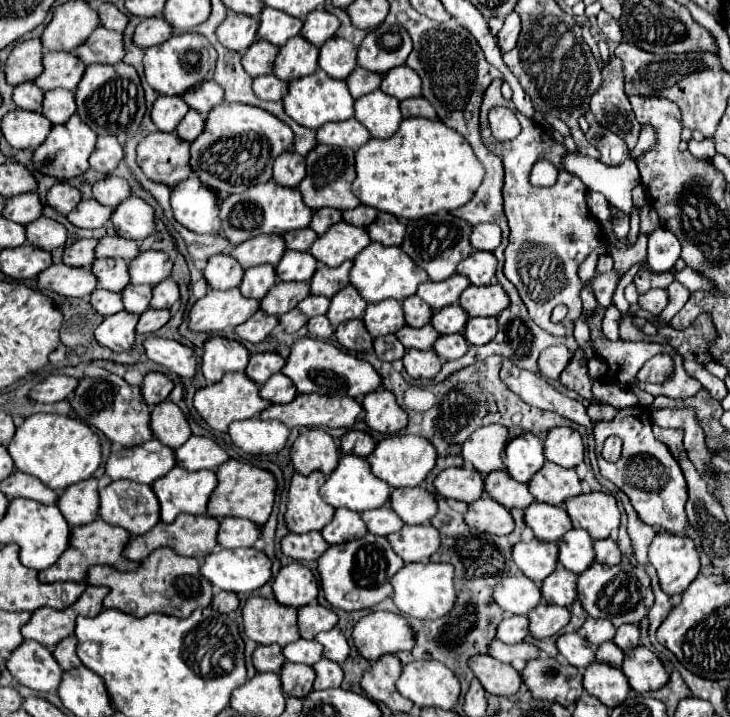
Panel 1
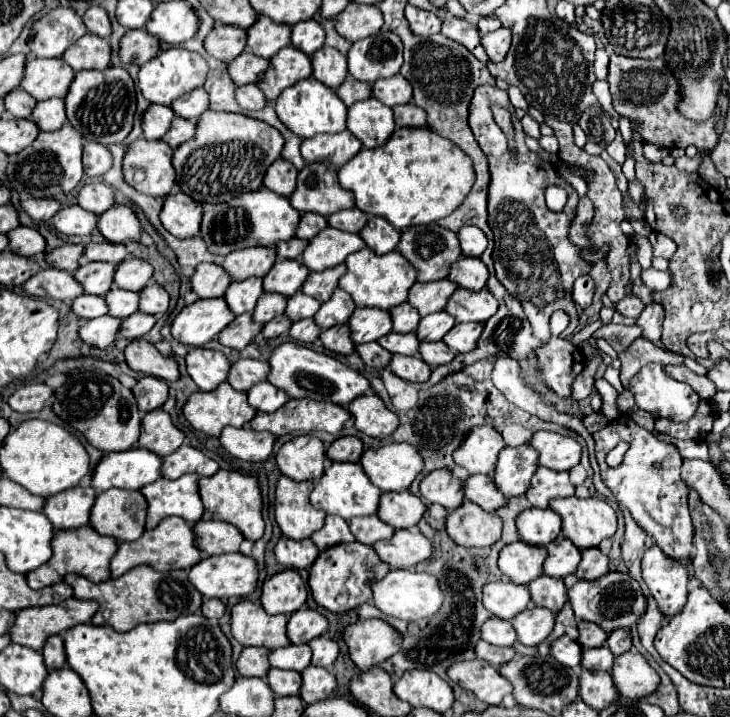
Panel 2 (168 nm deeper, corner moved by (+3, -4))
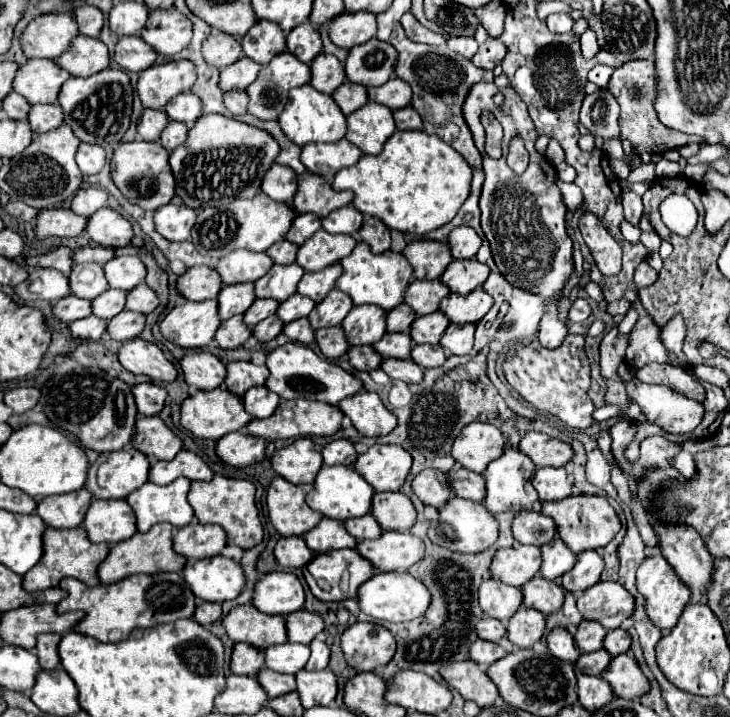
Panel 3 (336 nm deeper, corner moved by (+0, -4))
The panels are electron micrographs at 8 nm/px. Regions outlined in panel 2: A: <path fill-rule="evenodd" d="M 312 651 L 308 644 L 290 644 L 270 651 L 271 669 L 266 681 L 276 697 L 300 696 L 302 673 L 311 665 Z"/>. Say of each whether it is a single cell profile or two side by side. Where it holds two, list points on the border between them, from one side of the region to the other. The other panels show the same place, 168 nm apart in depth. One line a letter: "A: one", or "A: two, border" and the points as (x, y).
A: two, border (272, 667), (293, 669), (301, 673)

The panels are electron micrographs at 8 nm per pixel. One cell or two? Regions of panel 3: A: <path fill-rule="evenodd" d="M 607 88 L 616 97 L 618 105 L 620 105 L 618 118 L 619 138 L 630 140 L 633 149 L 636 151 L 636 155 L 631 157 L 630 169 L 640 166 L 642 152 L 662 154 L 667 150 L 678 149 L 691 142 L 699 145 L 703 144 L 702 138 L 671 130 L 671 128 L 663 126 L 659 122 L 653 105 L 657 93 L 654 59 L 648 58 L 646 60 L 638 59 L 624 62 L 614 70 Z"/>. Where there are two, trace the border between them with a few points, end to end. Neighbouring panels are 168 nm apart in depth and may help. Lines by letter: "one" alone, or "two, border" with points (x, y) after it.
A: one

